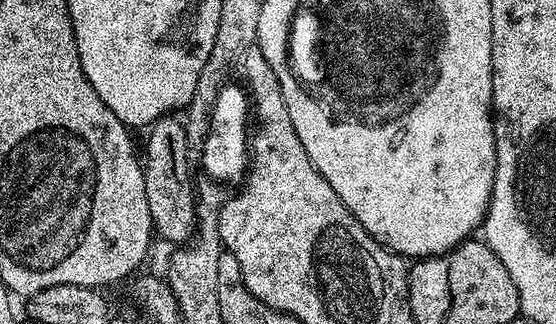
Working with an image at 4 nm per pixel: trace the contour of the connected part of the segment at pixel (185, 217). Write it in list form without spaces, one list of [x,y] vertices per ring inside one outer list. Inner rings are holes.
[[[165,115],[148,129],[147,144],[143,146],[144,187],[151,211],[154,231],[172,244],[188,241],[195,232],[193,170],[187,160],[184,123],[174,115]]]

